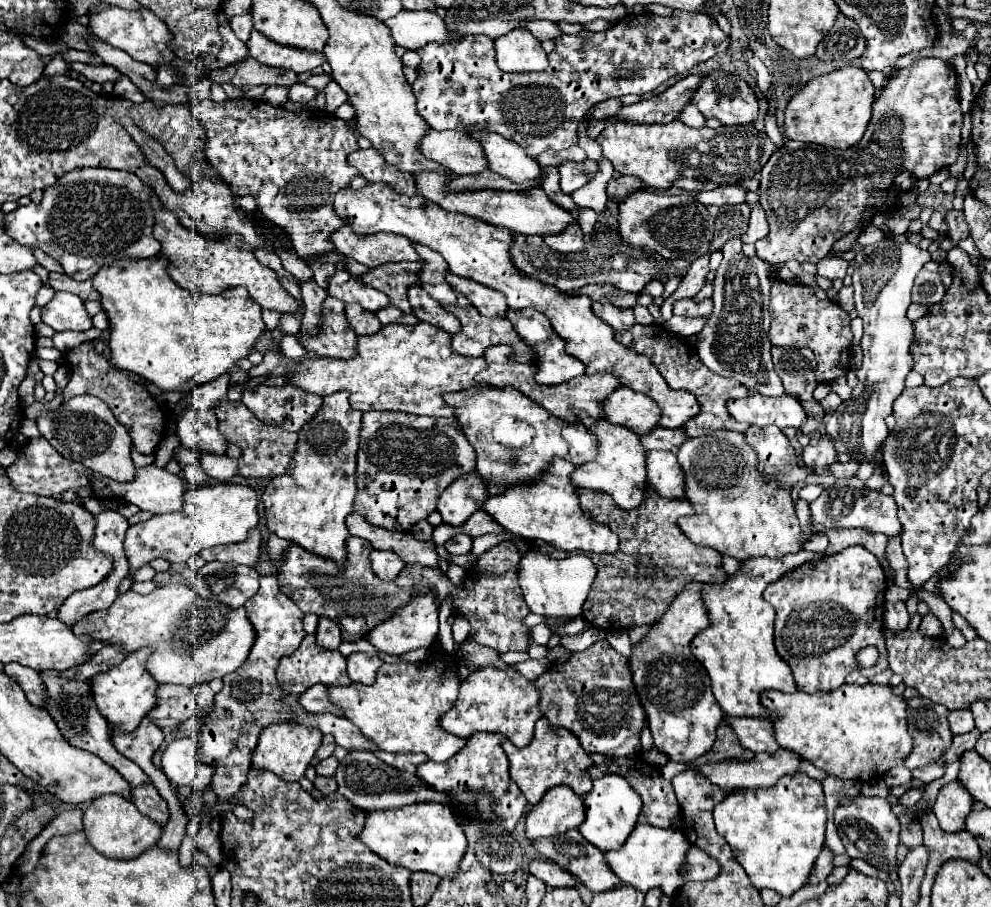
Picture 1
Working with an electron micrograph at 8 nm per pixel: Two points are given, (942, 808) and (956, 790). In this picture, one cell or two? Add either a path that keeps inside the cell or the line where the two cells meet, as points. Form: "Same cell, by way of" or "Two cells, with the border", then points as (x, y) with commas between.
Same cell, by way of (947, 797)

